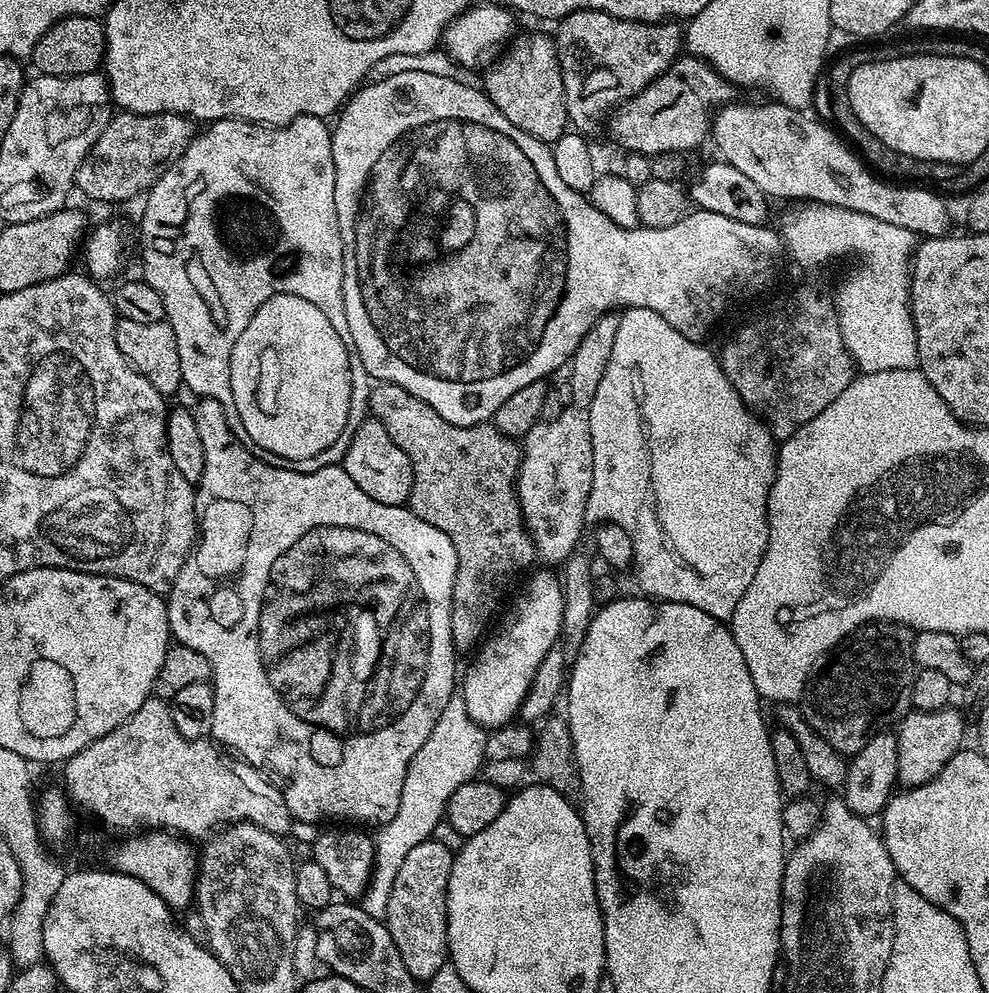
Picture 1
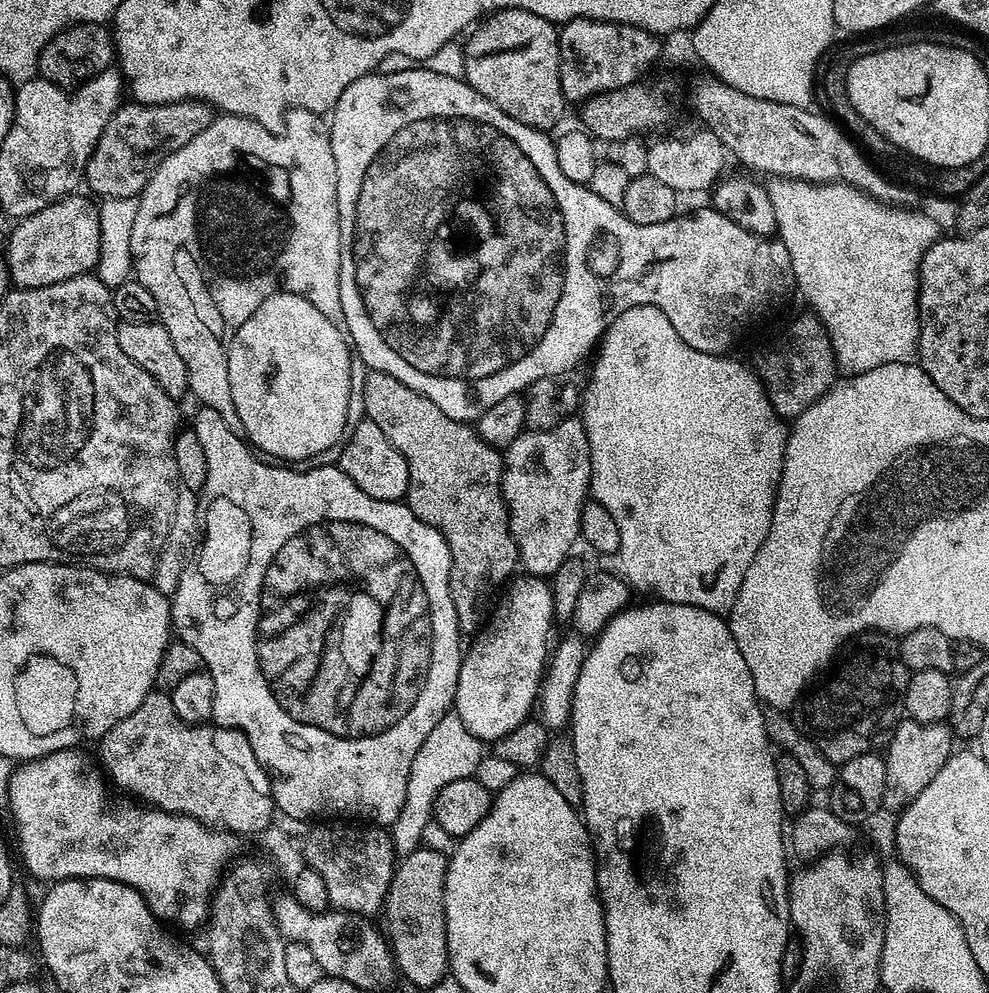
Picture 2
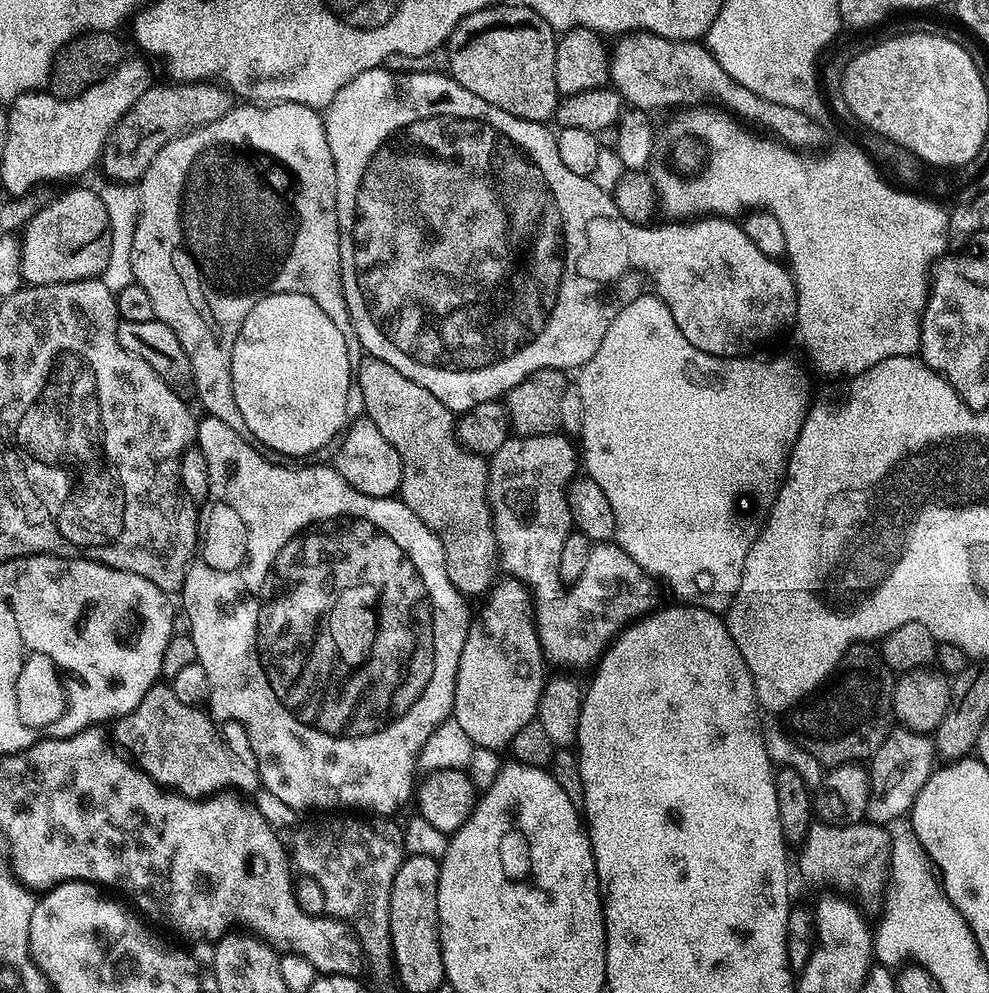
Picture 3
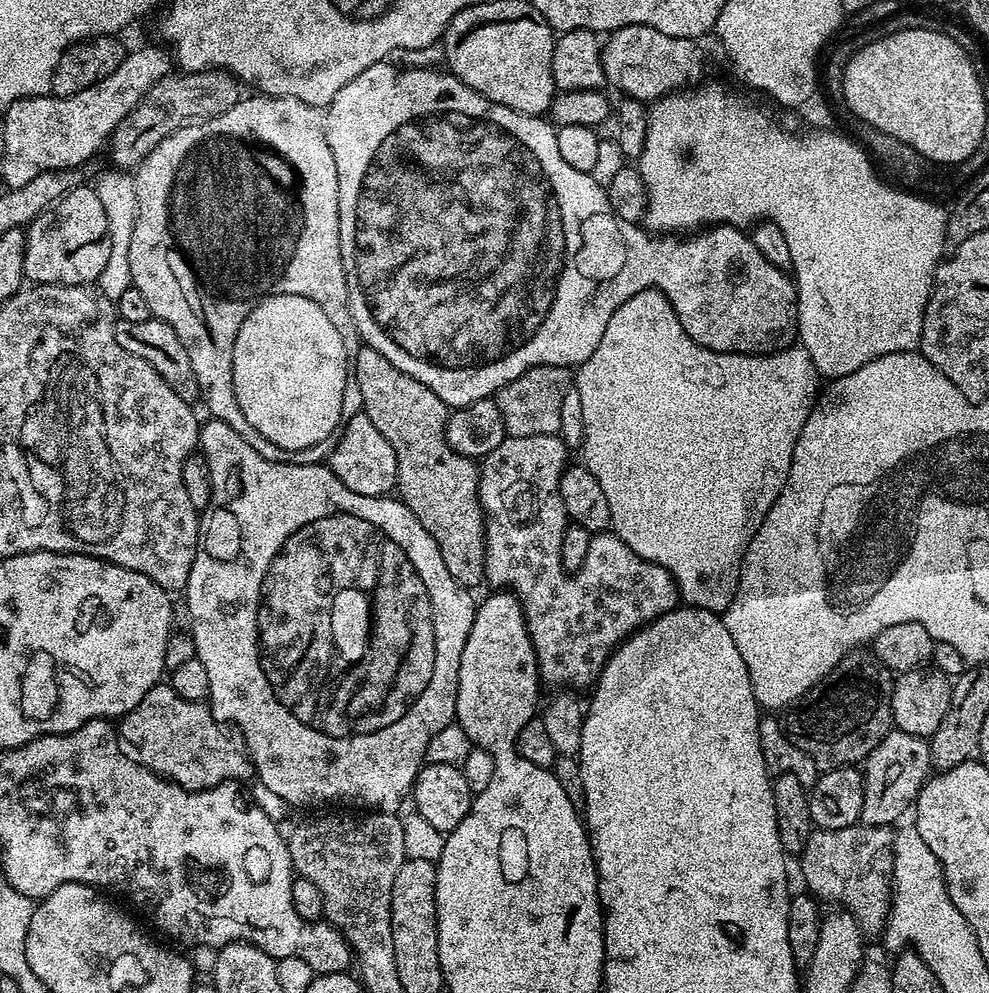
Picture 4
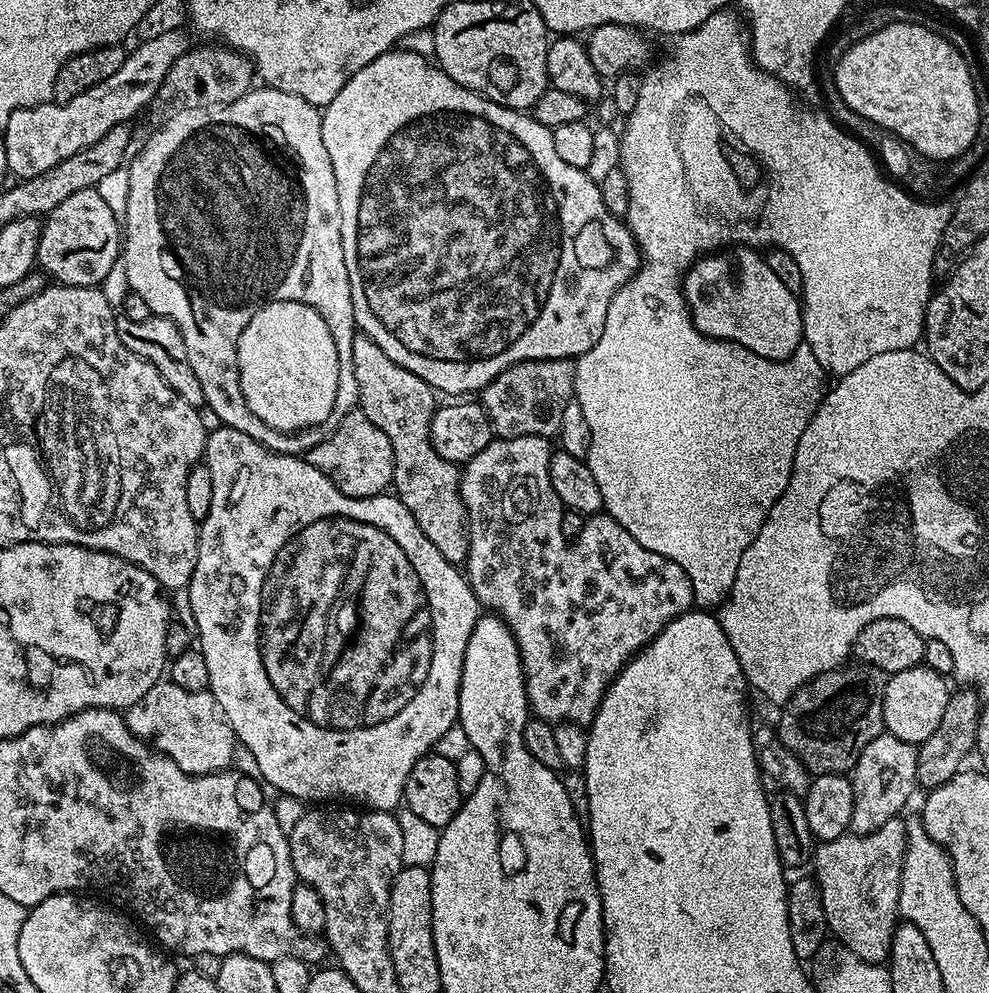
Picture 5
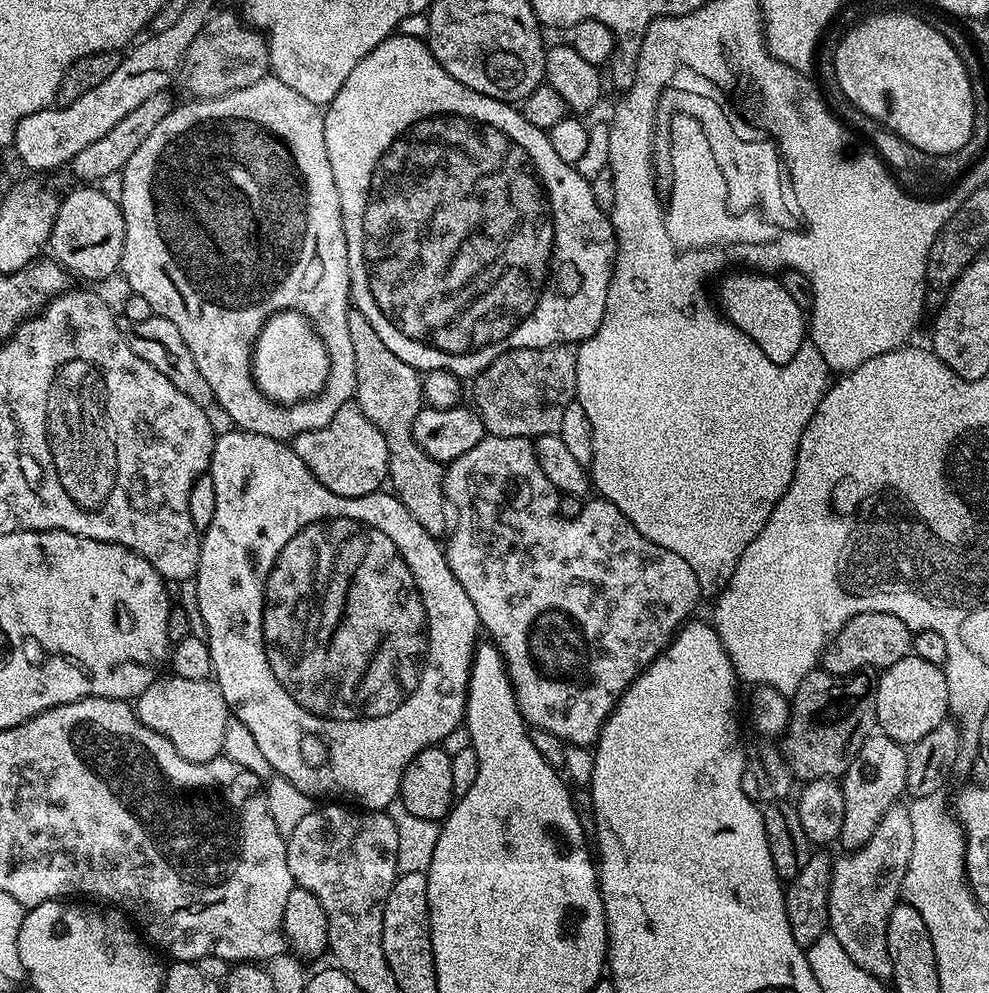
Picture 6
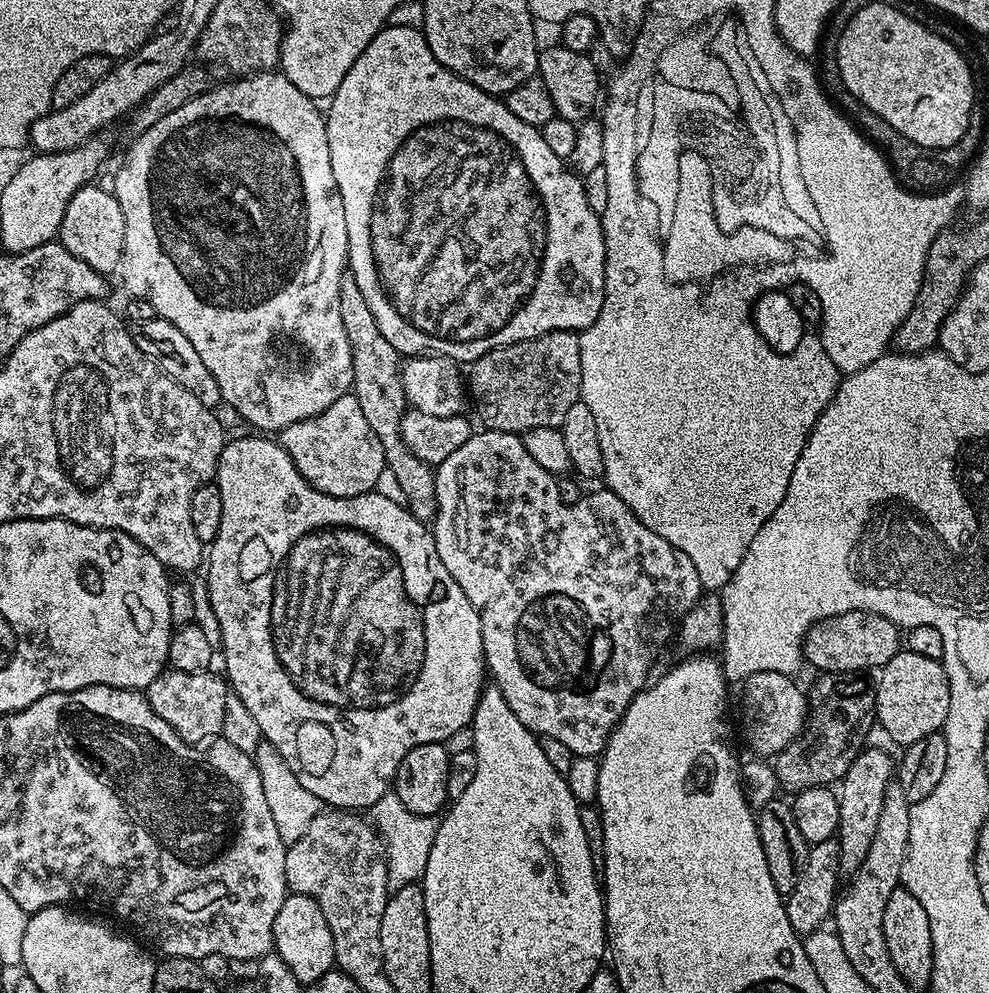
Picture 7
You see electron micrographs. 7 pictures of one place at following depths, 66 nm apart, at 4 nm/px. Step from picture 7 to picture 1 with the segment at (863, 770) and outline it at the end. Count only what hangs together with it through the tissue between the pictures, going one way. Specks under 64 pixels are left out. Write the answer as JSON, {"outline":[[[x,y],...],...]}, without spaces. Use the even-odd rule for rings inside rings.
{"outline":[[[949,706],[939,708],[933,712],[910,710],[899,721],[894,732],[898,742],[898,772],[896,779],[905,789],[917,788],[926,782],[930,782],[940,773],[942,766],[946,766],[946,762],[950,762],[950,758],[954,758],[954,754],[961,751],[963,744],[960,743],[964,740],[964,720],[955,712],[954,708]]]}

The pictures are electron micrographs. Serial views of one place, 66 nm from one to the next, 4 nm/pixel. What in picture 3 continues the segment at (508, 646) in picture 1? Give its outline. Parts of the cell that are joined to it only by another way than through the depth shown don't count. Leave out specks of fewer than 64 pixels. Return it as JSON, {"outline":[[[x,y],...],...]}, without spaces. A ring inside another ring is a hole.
{"outline":[[[511,578],[497,579],[484,602],[480,617],[477,620],[475,617],[469,623],[466,642],[462,646],[452,711],[458,726],[466,730],[475,747],[500,750],[503,749],[503,744],[504,747],[511,745],[514,734],[518,734],[522,726],[537,719],[539,698],[546,681],[546,657],[540,647],[540,636],[536,632],[536,609],[528,585]]]}

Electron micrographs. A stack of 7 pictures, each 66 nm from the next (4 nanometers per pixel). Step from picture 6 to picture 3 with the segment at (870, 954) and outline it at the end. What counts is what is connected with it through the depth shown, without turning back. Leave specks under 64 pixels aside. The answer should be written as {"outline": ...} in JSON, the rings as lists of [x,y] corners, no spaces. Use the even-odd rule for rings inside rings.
{"outline":[[[814,822],[799,848],[800,872],[812,884],[841,884],[853,888],[860,896],[879,897],[888,883],[892,840],[887,827],[871,822],[846,826]]]}

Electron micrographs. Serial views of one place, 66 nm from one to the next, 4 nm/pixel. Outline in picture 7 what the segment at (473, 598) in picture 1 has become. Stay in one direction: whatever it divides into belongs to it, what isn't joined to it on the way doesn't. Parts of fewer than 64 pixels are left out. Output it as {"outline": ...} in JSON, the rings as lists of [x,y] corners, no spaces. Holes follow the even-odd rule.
{"outline":[[[348,270],[342,274],[338,286],[338,311],[342,314],[342,330],[346,330],[354,362],[351,391],[358,398],[358,406],[362,406],[362,414],[366,417],[370,430],[374,430],[374,434],[378,434],[378,442],[382,442],[387,471],[390,476],[392,472],[392,480],[401,492],[399,495],[408,512],[419,520],[431,521],[436,515],[436,473],[433,465],[410,454],[400,433],[400,423],[409,407],[401,376],[402,356],[394,350],[394,346],[390,346],[390,342],[386,342],[382,330],[378,330],[378,322],[374,322],[374,314],[371,313],[370,306],[366,306],[362,290],[358,290],[358,282],[354,282],[351,271]]]}

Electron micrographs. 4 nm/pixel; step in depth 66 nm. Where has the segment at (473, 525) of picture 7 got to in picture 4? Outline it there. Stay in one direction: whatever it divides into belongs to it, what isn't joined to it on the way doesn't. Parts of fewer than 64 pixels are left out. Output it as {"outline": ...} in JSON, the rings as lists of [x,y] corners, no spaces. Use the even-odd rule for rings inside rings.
{"outline":[[[559,435],[536,436],[536,437],[512,437],[508,436],[498,446],[498,450],[494,450],[488,456],[483,457],[480,469],[480,505],[484,507],[484,580],[492,583],[491,586],[496,590],[511,590],[515,592],[516,597],[520,600],[520,605],[524,607],[524,620],[528,623],[528,633],[532,639],[532,645],[536,651],[536,667],[540,669],[540,678],[545,685],[560,684],[556,686],[571,686],[573,689],[587,689],[589,686],[595,685],[596,679],[600,677],[600,671],[604,668],[608,657],[612,655],[613,650],[624,639],[627,639],[633,632],[639,631],[645,624],[653,622],[656,618],[664,613],[671,612],[679,603],[679,592],[676,586],[676,580],[664,568],[656,563],[650,563],[640,556],[634,554],[632,550],[622,541],[616,542],[616,556],[612,554],[612,532],[606,532],[606,544],[600,544],[600,576],[580,576],[577,573],[564,572],[556,576],[556,580],[552,580],[552,568],[548,568],[548,584],[544,584],[544,560],[556,560],[556,540],[562,540],[564,529],[560,526],[560,506],[562,498],[560,497],[560,488],[552,488],[552,484],[548,484],[548,472],[544,472],[544,484],[540,484],[540,488],[536,488],[536,492],[528,492],[528,476],[532,476],[532,468],[528,468],[528,460],[532,460],[532,464],[536,464],[536,460],[560,460],[560,445],[564,441]]]}

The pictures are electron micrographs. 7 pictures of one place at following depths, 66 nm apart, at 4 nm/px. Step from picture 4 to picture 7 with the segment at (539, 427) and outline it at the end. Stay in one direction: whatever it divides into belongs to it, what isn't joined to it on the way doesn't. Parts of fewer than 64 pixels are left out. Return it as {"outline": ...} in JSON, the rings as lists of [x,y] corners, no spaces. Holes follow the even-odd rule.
{"outline":[[[550,331],[534,340],[507,344],[471,361],[466,374],[468,394],[481,424],[487,431],[523,434],[539,427],[560,428],[567,411],[579,403],[581,350],[570,331]]]}

